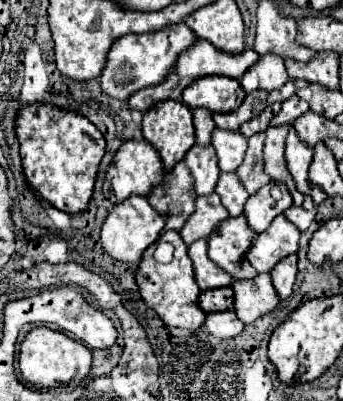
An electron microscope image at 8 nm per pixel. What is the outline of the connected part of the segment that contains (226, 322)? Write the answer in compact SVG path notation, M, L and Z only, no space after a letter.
M235 310L211 312L205 320L205 328L217 338L233 338L243 330L243 326L245 324L235 316Z

